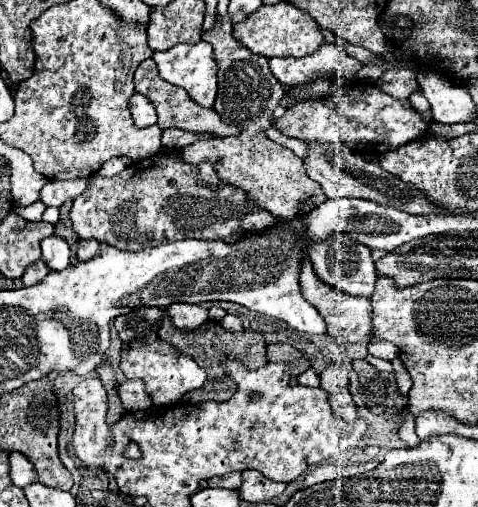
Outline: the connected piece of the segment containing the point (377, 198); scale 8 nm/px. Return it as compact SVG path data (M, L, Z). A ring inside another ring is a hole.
M273 124L267 128L267 136L273 142L279 142L281 146L293 150L299 158L303 158L309 178L319 182L329 198L337 198L337 196L363 198L363 200L371 200L377 204L395 206L409 214L451 214L447 210L439 210L437 206L431 206L431 202L427 202L427 198L423 198L423 194L419 194L419 190L415 190L415 186L407 186L405 182L399 182L399 178L395 178L393 174L387 174L387 170L383 170L379 164L365 162L355 150L351 150L343 144L327 144L327 142L307 142L305 144L303 140L283 136Z

